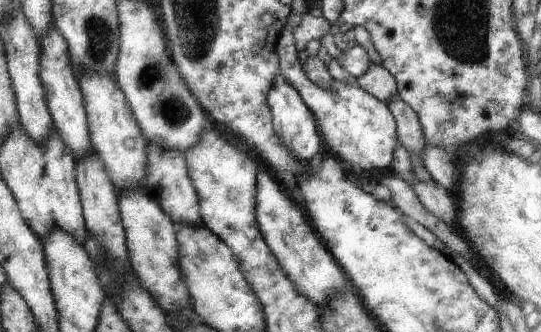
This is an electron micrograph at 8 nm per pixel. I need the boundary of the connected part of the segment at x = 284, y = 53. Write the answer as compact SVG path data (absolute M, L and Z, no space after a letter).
M284 26L277 40L277 54L280 56L280 70L285 79L295 87L298 94L309 105L310 110L317 115L321 123L322 134L325 134L327 146L336 157L347 163L362 168L364 172L376 170L386 171L392 164L392 154L398 144L394 116L381 99L377 99L369 91L364 90L358 83L343 83L332 81L329 89L319 87L309 79L304 66L297 58L297 48L293 40L293 28Z

